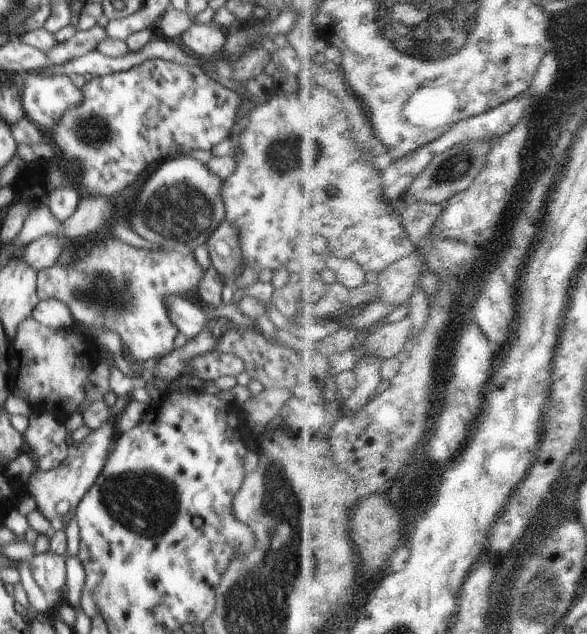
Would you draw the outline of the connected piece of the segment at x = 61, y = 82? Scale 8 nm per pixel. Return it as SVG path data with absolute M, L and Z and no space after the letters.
M29 71L23 73L22 77L22 89L20 93L20 99L25 116L46 136L58 125L60 118L66 112L73 110L76 106L82 103L82 92L77 88L70 79L69 76L57 76L57 75L45 75L41 76L36 71Z

